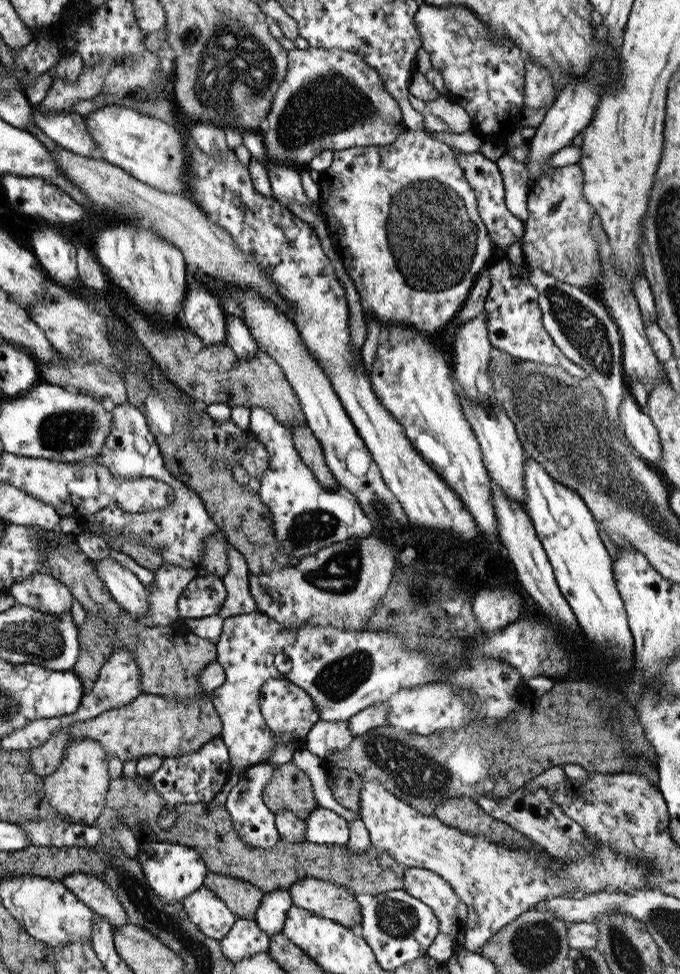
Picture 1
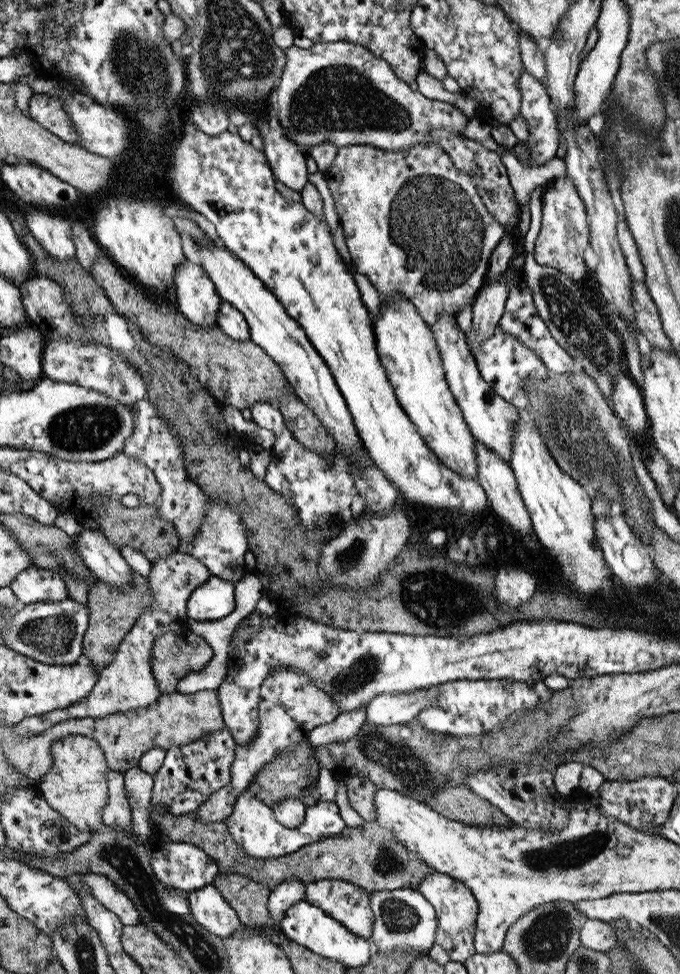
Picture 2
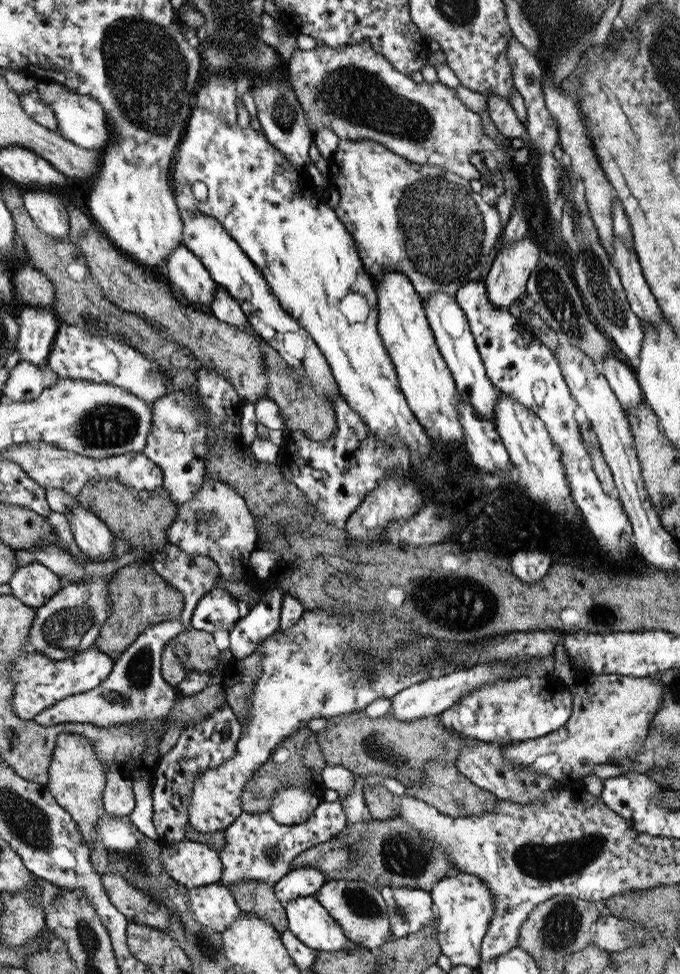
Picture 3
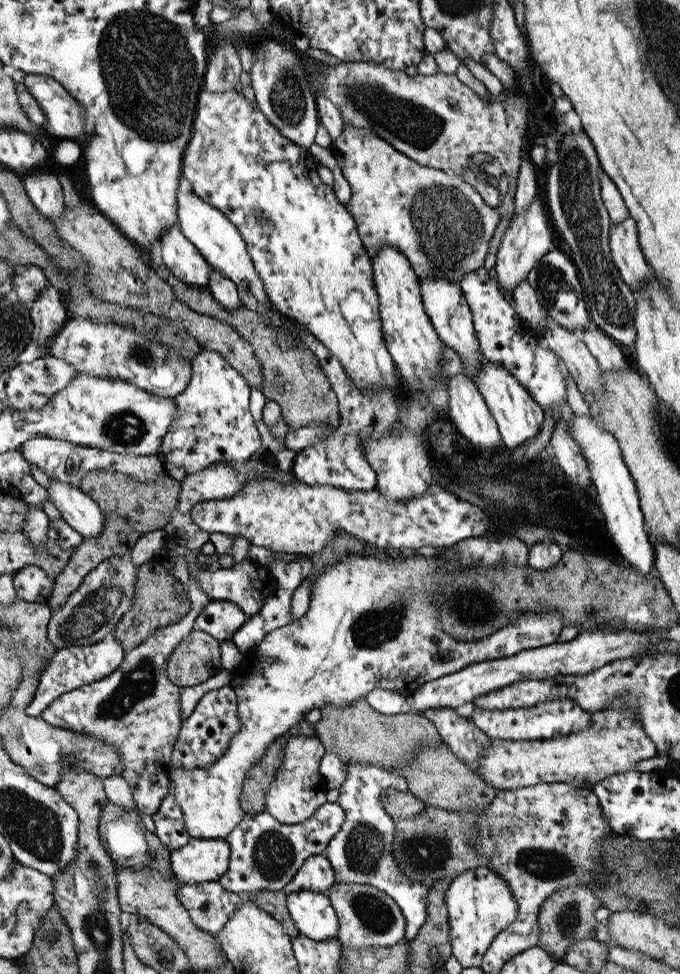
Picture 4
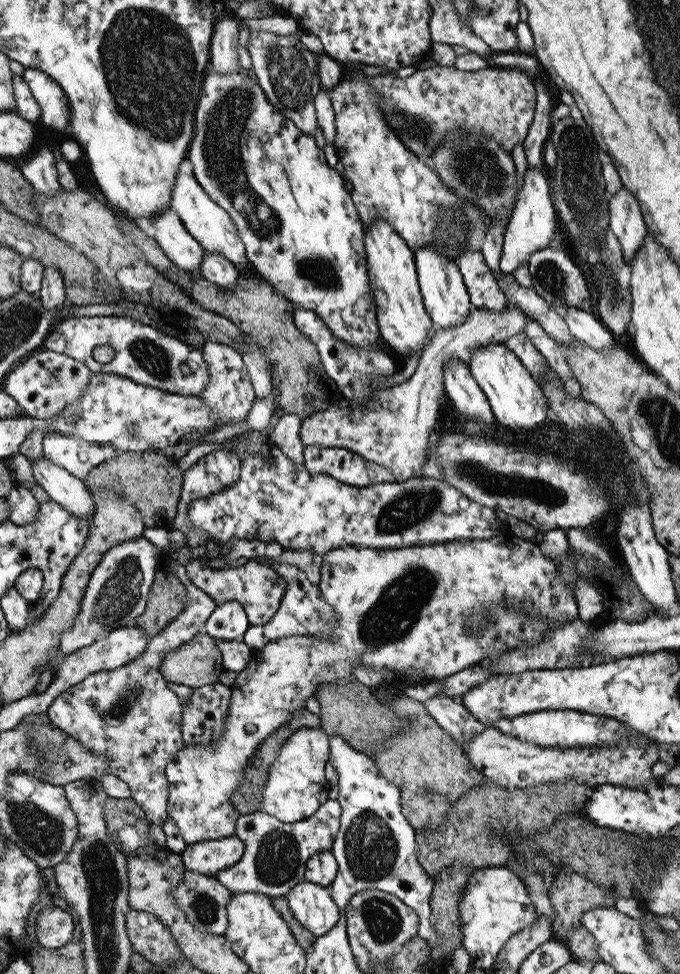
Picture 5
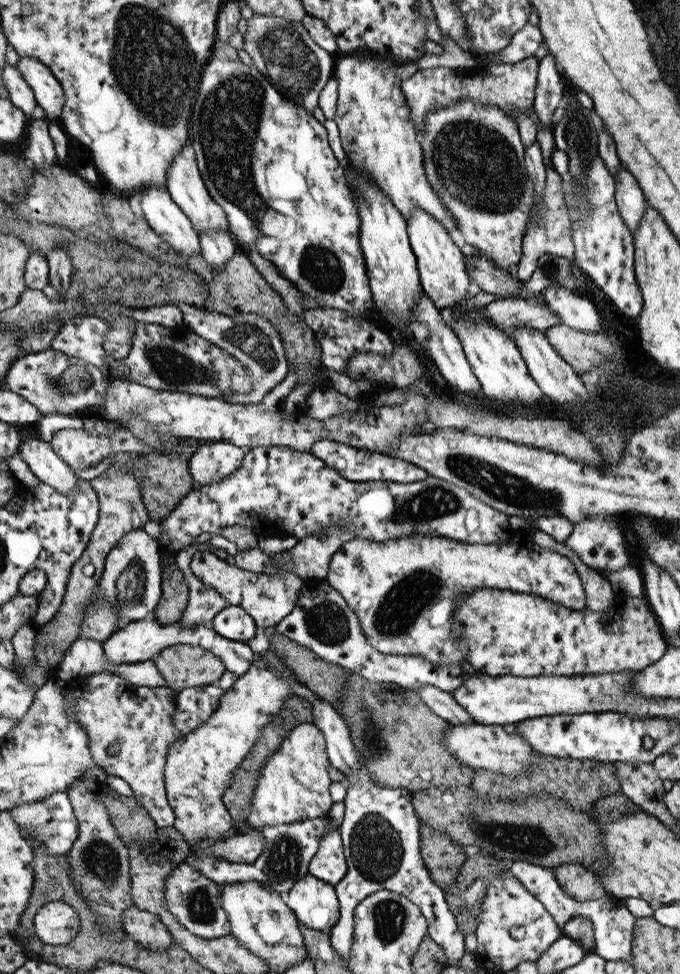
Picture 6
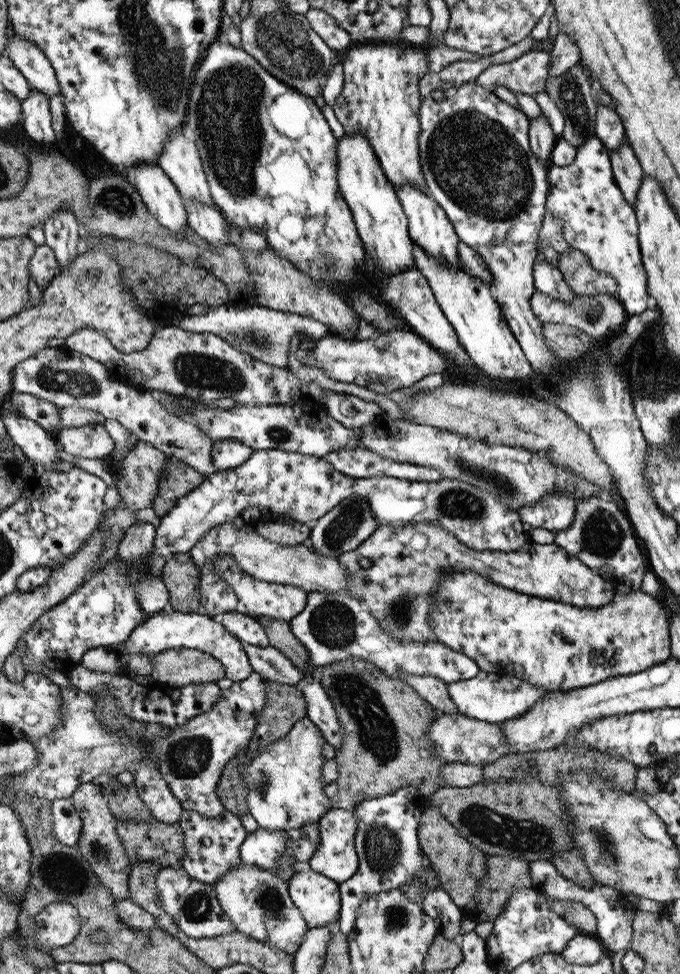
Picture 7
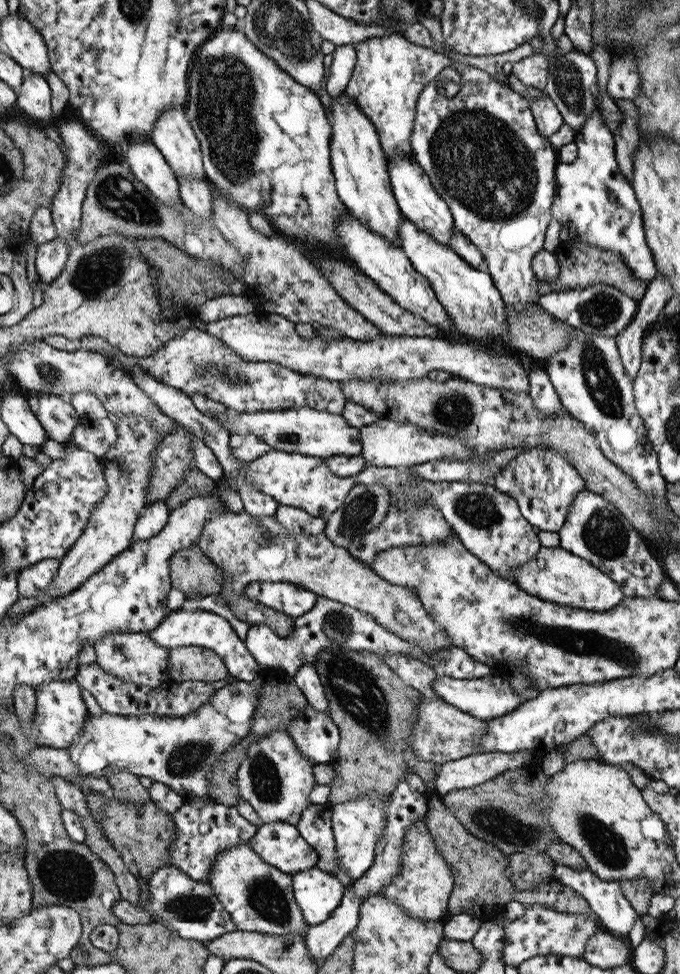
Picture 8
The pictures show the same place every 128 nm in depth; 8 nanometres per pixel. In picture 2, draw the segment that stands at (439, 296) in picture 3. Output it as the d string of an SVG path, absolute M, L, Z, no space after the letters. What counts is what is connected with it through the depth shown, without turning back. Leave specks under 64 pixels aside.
M440 314L438 321L430 327L441 355L446 381L471 434L478 441L482 441L490 451L498 453L510 465L512 441L514 441L512 440L513 423L520 420L519 416L521 416L518 408L505 402L504 398L501 398L494 391L494 388L482 379L477 360L471 354L466 337L464 337L464 331L456 321L456 314Z

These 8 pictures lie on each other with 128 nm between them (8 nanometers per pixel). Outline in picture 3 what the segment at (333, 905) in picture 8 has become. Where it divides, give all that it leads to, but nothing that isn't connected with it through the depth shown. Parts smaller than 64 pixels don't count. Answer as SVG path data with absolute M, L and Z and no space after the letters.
M314 895L296 898L285 904L288 930L300 942L319 951L354 951L364 949L349 940L341 924L334 919Z

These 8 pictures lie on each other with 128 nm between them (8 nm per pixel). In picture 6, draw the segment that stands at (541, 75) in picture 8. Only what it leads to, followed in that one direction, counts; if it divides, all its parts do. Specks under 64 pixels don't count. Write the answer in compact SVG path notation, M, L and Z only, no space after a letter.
M532 55L514 64L490 64L490 66L474 66L469 69L450 69L434 67L416 72L406 80L402 80L402 91L406 95L406 103L410 105L410 119L416 125L416 136L424 135L424 117L428 111L452 105L460 99L472 99L476 103L498 105L506 115L516 121L514 111L522 111L529 115L529 109L535 99L538 64L540 59Z

